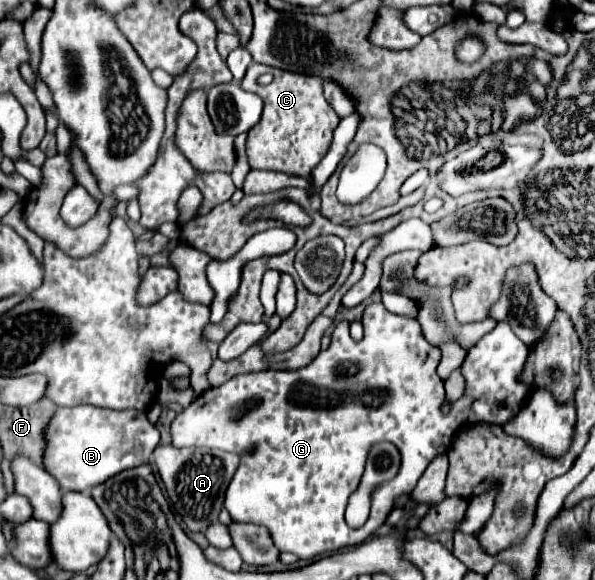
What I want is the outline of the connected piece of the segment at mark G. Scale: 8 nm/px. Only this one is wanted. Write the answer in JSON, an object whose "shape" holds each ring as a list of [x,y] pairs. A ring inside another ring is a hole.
{"shape":[[[372,303],[372,305],[366,307],[366,311],[363,313],[362,324],[364,327],[364,339],[356,343],[356,341],[348,335],[346,321],[336,323],[336,329],[334,329],[334,333],[332,333],[332,343],[330,343],[330,347],[328,347],[326,351],[322,351],[322,353],[312,361],[312,365],[314,365],[314,381],[312,381],[312,371],[310,371],[310,381],[306,381],[306,369],[302,369],[302,371],[292,371],[294,383],[292,383],[292,379],[288,379],[288,375],[276,375],[276,371],[260,371],[260,373],[238,375],[238,377],[234,377],[236,381],[230,379],[228,383],[224,383],[224,385],[220,385],[220,387],[216,387],[216,389],[206,391],[206,393],[202,395],[202,399],[196,397],[196,401],[194,401],[190,407],[186,407],[184,413],[180,413],[180,415],[174,419],[174,423],[172,423],[172,445],[174,445],[174,447],[202,447],[202,445],[204,445],[204,447],[222,449],[222,451],[232,451],[232,453],[240,453],[240,455],[242,455],[240,467],[238,467],[238,471],[236,471],[232,483],[230,483],[230,487],[228,487],[228,491],[226,491],[226,503],[224,503],[224,505],[226,505],[228,513],[232,515],[234,521],[240,521],[240,523],[254,523],[254,525],[264,525],[264,527],[268,527],[268,531],[270,531],[270,535],[272,535],[276,547],[278,547],[280,551],[290,551],[290,553],[298,555],[300,559],[312,559],[312,557],[322,555],[322,553],[328,553],[328,551],[338,551],[338,549],[342,549],[342,547],[350,547],[350,545],[360,545],[360,543],[364,543],[364,541],[366,541],[366,539],[386,521],[388,513],[392,511],[394,499],[396,499],[398,495],[402,495],[402,493],[412,493],[414,487],[416,487],[416,483],[418,483],[418,479],[420,479],[420,475],[422,475],[424,469],[428,467],[428,463],[430,463],[440,451],[442,451],[442,453],[448,451],[448,447],[450,447],[450,443],[452,443],[452,435],[454,435],[460,427],[464,427],[466,421],[468,421],[468,425],[476,425],[476,423],[482,423],[482,421],[484,421],[484,423],[502,425],[502,423],[506,423],[508,419],[512,419],[514,415],[518,415],[518,411],[526,405],[528,395],[530,395],[530,389],[520,381],[520,373],[522,373],[524,363],[526,363],[526,357],[528,357],[528,347],[512,333],[512,329],[508,327],[508,323],[504,323],[504,321],[500,321],[500,323],[496,325],[494,331],[490,331],[488,335],[484,335],[484,339],[480,339],[480,343],[476,343],[476,345],[468,351],[468,355],[466,355],[466,359],[464,359],[464,363],[462,363],[462,371],[464,371],[464,377],[466,377],[466,383],[468,383],[466,395],[464,395],[460,401],[452,401],[452,409],[450,409],[446,415],[444,415],[444,411],[442,411],[442,405],[446,403],[444,383],[442,383],[442,379],[436,375],[436,347],[432,347],[432,345],[424,339],[418,321],[416,321],[416,319],[402,317],[402,315],[390,313],[390,311],[384,309],[382,303]],[[380,441],[390,441],[390,443],[394,443],[394,445],[398,447],[398,451],[400,451],[400,455],[402,455],[400,473],[396,475],[396,479],[386,481],[384,485],[380,485],[380,487],[374,491],[374,495],[372,495],[372,511],[370,511],[368,521],[366,521],[360,529],[350,529],[350,527],[346,525],[346,521],[344,521],[344,509],[346,509],[348,497],[352,495],[352,491],[354,491],[354,489],[358,487],[358,483],[360,483],[360,477],[362,477],[362,473],[364,473],[364,465],[366,465],[366,457],[368,457],[368,453],[370,453],[370,447],[372,447],[374,443],[380,443]],[[250,447],[256,447],[256,451],[254,451],[252,455],[246,453]]]}

